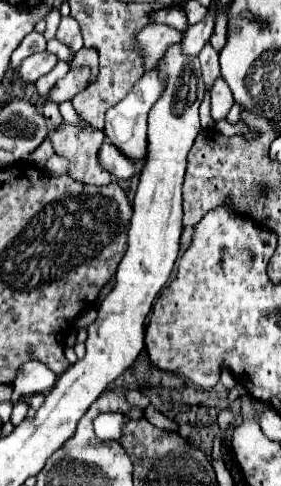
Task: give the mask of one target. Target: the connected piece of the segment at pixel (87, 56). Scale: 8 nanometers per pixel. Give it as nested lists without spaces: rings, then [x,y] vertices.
[[[83,47],[81,51],[75,53],[75,59],[71,63],[71,67],[77,67],[77,65],[89,65],[91,67],[91,81],[97,79],[97,73],[99,73],[99,63],[97,63],[97,55],[95,51]]]

